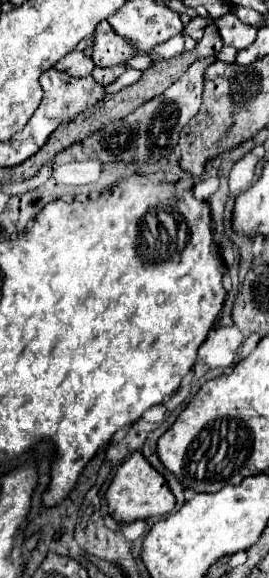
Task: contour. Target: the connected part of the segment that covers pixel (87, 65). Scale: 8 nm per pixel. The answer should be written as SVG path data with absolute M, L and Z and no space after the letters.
M71 51L69 55L65 55L61 61L57 61L57 65L53 67L53 69L57 69L57 71L65 71L65 73L69 73L69 75L73 75L73 77L85 77L85 75L89 75L91 71L93 71L93 61L91 61L91 57L87 57L85 53L81 53L81 51Z

